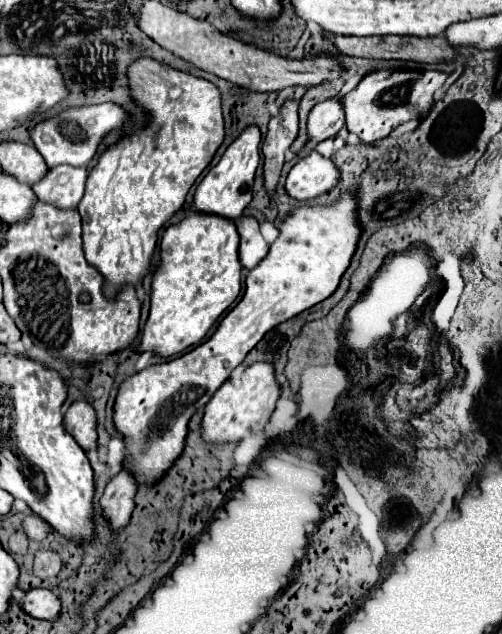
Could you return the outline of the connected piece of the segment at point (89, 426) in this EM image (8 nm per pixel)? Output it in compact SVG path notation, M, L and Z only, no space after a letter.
M74 401L66 415L64 415L64 429L76 439L76 443L84 451L92 451L98 447L98 433L96 433L96 413L90 403Z

